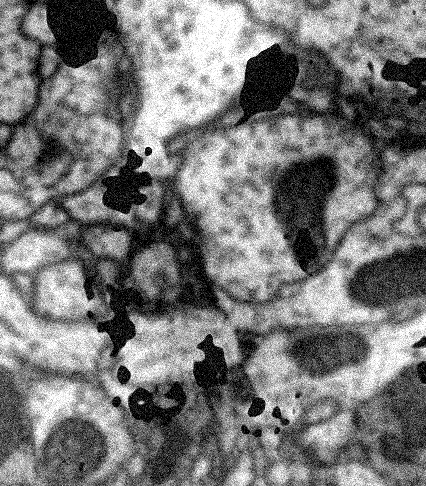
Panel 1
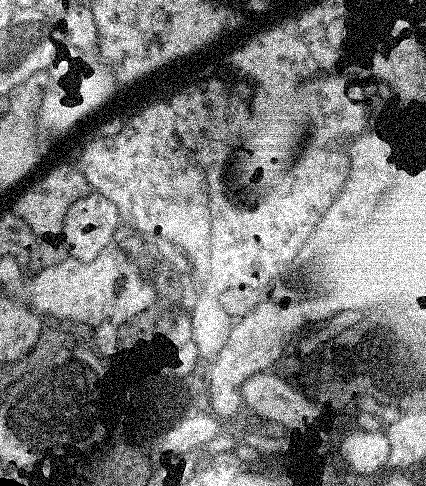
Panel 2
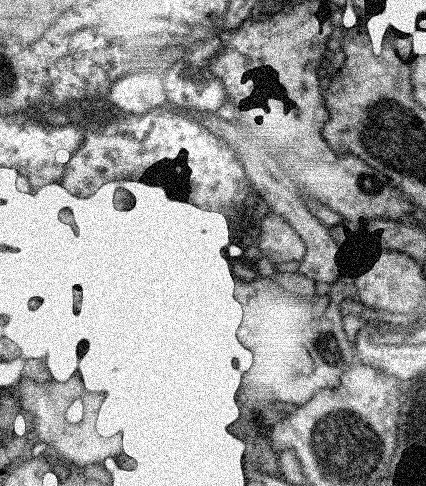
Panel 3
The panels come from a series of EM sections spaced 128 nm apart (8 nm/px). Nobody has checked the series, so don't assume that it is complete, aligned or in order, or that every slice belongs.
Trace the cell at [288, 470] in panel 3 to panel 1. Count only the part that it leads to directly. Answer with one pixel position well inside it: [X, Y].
[136, 466]

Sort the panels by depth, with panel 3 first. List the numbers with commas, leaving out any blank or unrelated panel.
3, 1, 2

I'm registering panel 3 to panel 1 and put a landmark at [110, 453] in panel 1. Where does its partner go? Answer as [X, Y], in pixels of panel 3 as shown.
[313, 435]

